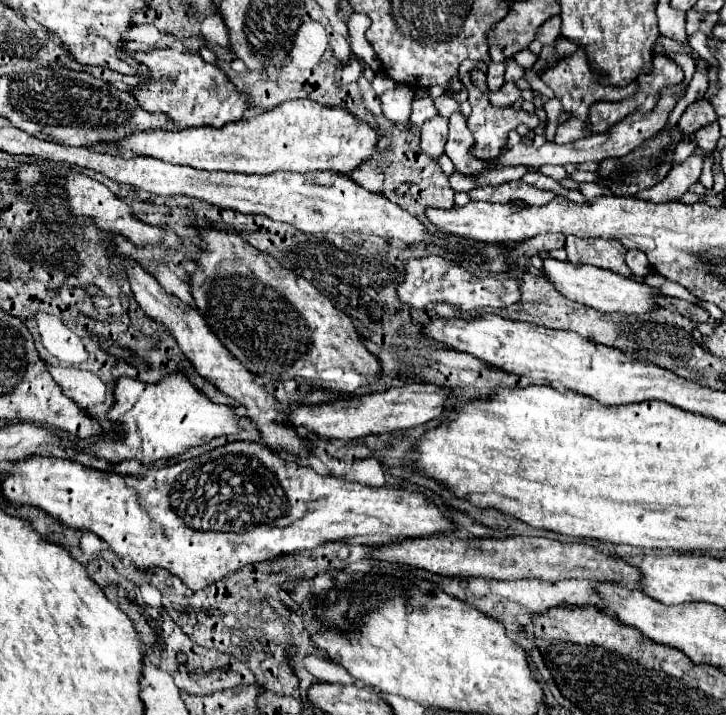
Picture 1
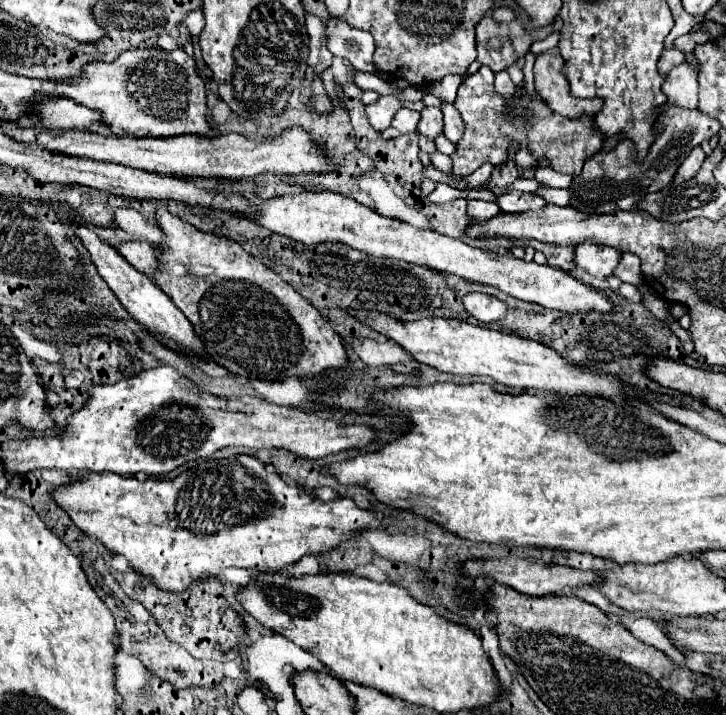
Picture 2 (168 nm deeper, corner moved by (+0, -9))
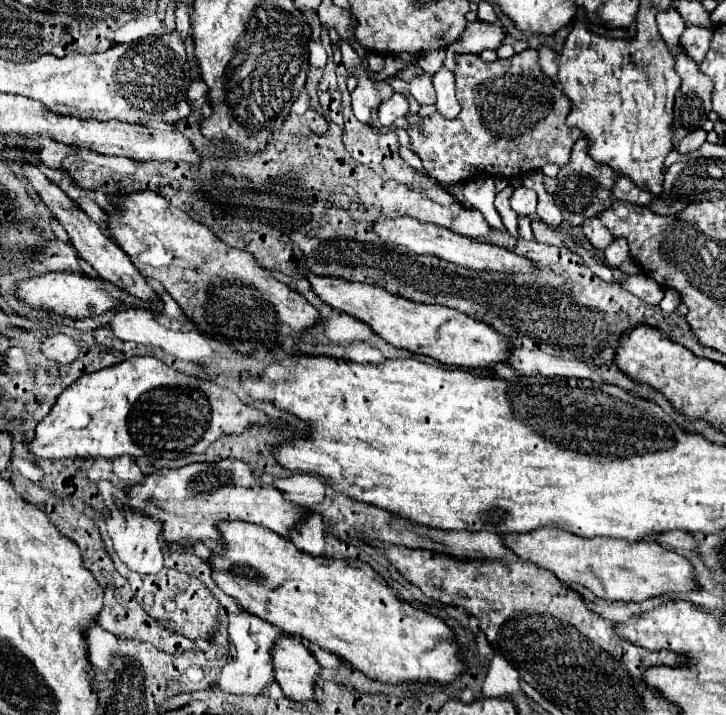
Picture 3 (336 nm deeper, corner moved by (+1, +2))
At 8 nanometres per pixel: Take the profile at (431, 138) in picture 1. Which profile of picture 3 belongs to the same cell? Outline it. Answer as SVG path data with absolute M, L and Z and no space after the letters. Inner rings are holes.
M428 73L416 75L410 83L408 83L408 91L412 93L412 97L420 103L420 105L432 105L436 101L434 97L434 89L432 89L432 77Z

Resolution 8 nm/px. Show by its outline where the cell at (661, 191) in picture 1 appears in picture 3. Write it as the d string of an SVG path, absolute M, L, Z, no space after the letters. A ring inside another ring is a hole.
M696 129L696 131L688 133L688 135L678 143L678 151L680 151L682 155L688 155L688 153L696 151L704 141L706 141L706 131L704 131L704 129Z

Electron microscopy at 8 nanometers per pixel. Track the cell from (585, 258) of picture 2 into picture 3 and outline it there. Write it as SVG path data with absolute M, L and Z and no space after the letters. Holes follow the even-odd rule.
M594 217L592 221L586 221L582 225L582 229L584 229L584 235L590 241L590 245L598 247L598 249L606 249L614 239L612 233L602 225L602 221L598 217Z

